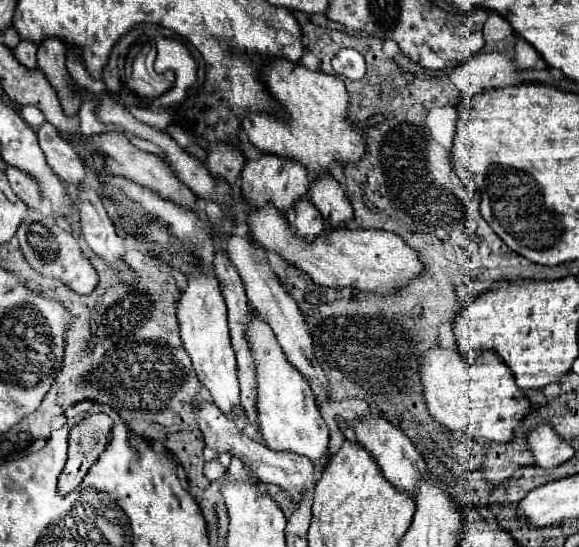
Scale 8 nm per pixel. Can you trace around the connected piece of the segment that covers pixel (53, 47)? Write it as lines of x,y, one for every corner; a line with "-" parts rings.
48,37
38,45
38,69
46,75
50,85
56,89
60,103
68,115
80,109
80,101
70,91
70,75
66,71
66,43
58,37

